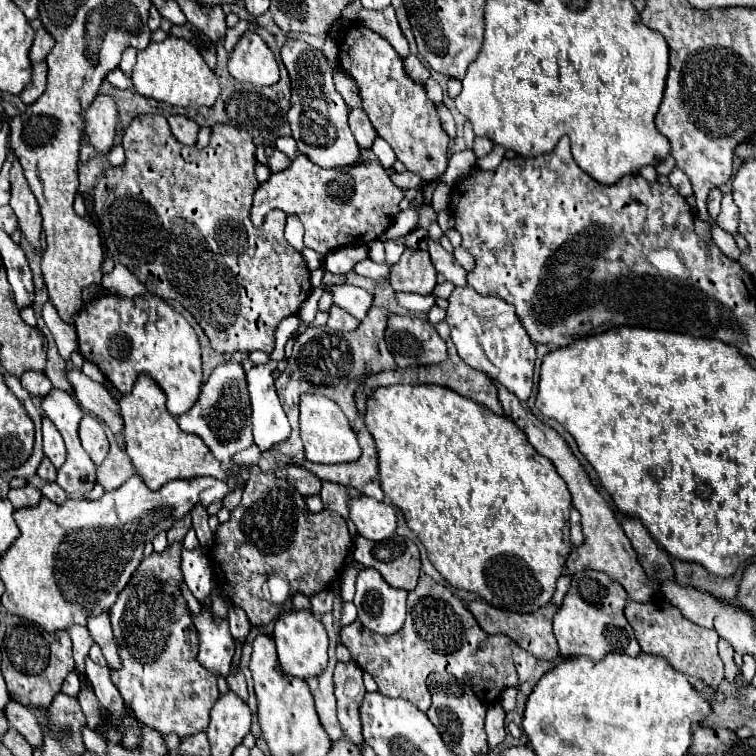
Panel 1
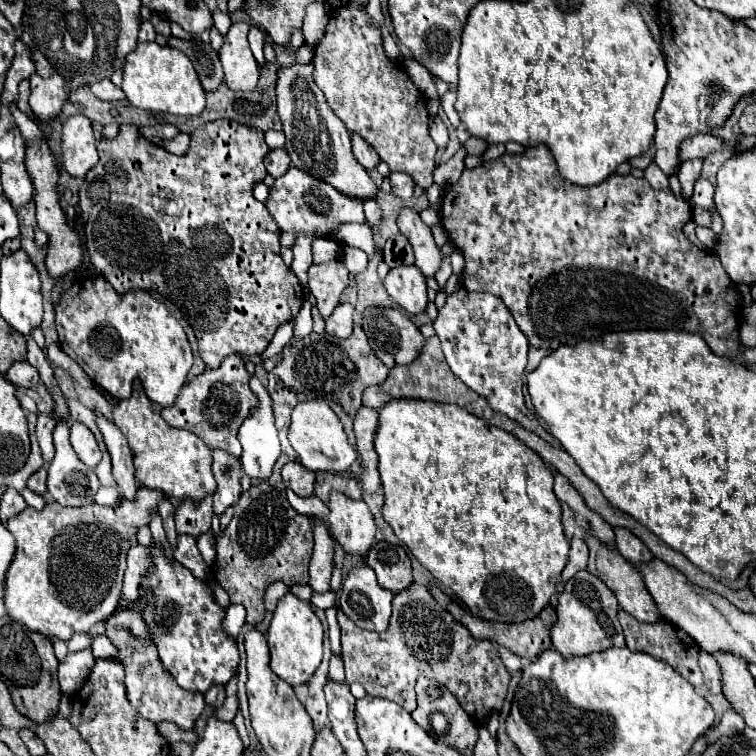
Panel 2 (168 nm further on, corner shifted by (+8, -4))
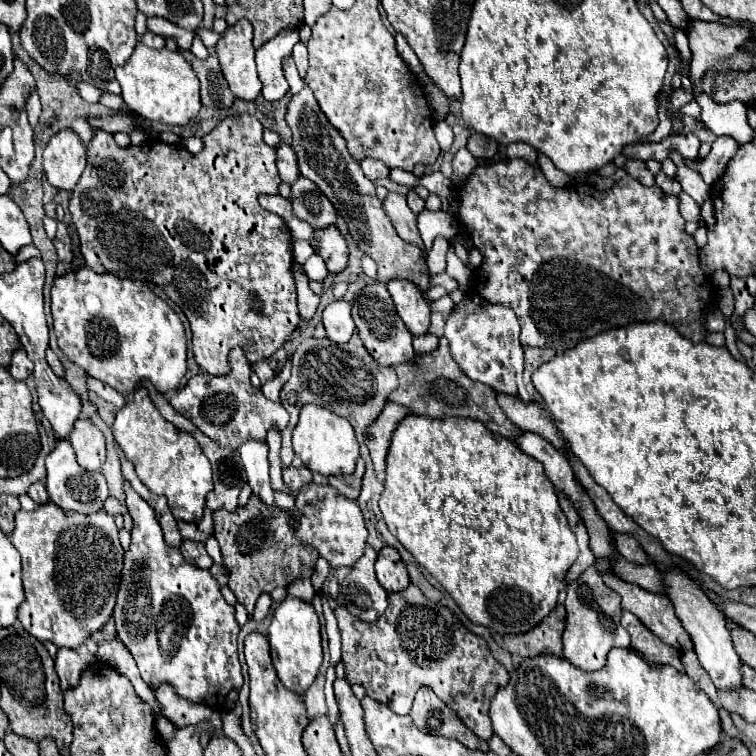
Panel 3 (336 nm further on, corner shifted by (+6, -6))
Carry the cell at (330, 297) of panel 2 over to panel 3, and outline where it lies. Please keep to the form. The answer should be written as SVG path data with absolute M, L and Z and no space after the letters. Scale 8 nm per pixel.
M313 254L313 256L303 264L303 270L305 270L305 274L307 274L309 280L319 280L319 282L323 282L323 280L327 278L327 274L329 274L325 260L323 260L321 256L317 256L317 254Z

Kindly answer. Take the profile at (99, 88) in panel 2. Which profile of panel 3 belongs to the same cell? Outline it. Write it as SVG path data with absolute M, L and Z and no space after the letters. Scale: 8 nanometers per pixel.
M103 92L99 102L107 108L113 108L113 110L121 110L123 108L123 98L117 96L117 94L111 94L111 92Z

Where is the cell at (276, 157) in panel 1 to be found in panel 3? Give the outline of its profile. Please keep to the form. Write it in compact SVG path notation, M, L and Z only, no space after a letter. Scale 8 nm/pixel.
M281 144L277 148L277 170L279 170L281 182L287 182L287 184L297 180L297 176L299 176L297 158L295 158L295 152L289 144Z

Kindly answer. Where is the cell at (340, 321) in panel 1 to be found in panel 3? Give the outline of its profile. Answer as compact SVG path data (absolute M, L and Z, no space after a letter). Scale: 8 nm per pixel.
M335 300L323 310L323 326L327 330L327 338L345 344L355 332L355 322L351 318L351 304L345 300Z

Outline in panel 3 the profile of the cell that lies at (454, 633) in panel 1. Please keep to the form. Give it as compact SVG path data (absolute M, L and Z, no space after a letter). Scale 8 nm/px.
M409 584L405 590L389 594L389 608L385 610L385 616L377 620L377 624L357 620L345 606L335 608L335 618L343 638L345 680L349 684L361 684L373 700L389 706L397 714L409 714L417 688L429 686L477 736L493 736L489 706L497 690L509 684L509 674L503 664L493 658L487 642L469 632L447 606L431 604L415 584Z

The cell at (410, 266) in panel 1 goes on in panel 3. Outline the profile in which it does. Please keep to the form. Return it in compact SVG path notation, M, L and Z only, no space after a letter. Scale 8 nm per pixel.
M391 280L387 290L411 334L425 334L429 328L429 302L423 298L421 290L411 280Z

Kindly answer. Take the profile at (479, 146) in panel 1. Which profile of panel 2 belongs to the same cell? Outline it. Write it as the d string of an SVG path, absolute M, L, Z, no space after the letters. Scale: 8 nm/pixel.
M471 136L471 138L465 142L465 148L467 148L469 154L473 154L473 156L481 156L481 154L487 150L487 144L485 144L483 140Z

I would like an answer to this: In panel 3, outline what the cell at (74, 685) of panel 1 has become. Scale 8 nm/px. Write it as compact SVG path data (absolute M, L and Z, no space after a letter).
M87 646L61 648L55 658L55 670L59 674L61 689L66 691L77 686L85 668L89 668L89 664L93 664L95 660L95 654L89 652Z

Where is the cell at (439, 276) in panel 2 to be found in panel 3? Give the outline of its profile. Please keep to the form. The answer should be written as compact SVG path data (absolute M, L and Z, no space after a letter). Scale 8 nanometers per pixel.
M437 238L425 256L427 268L431 274L443 274L445 272L445 262L447 262L447 252L449 252L449 242L445 238Z

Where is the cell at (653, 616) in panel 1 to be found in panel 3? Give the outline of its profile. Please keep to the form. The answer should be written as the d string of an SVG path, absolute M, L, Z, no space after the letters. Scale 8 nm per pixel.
M623 612L621 624L631 634L631 648L649 664L669 664L679 672L685 672L681 664L681 652L653 636L653 632L649 632L649 628L645 628L631 612Z

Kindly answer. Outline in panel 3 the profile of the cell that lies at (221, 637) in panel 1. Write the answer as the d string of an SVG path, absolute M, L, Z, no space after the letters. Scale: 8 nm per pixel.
M127 480L123 484L125 484L125 504L135 522L135 528L131 532L133 538L131 548L125 552L123 576L121 576L117 604L113 612L117 638L121 638L121 642L129 648L129 652L133 654L139 666L141 678L149 686L167 682L175 688L179 696L219 710L223 708L229 690L231 688L239 690L243 684L241 662L237 656L239 624L235 620L235 610L225 602L209 570L201 570L187 564L179 548L169 548L163 542L163 532L155 518L153 508L133 490L133 486Z

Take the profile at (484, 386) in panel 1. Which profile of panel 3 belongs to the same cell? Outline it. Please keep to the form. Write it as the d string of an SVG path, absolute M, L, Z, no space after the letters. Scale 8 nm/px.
M443 336L439 338L437 350L421 354L419 360L395 366L395 374L399 378L399 388L389 394L389 400L405 406L413 414L431 418L475 418L481 420L491 432L501 434L509 440L517 440L523 434L523 430L505 416L505 412L497 404L497 394L491 388L485 388L485 384L473 384L471 380L465 380L461 372L457 372L457 364L453 364L453 358L449 356L449 344Z

